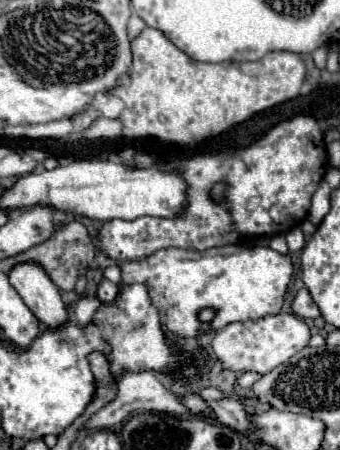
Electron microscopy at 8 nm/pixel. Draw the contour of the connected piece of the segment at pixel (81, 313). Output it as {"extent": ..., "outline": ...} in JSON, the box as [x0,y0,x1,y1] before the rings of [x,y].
{"extent":[75,296,99,326],"outline":[[[83,296],[79,298],[75,306],[75,320],[79,326],[87,326],[93,320],[95,310],[99,308],[99,300],[95,296]]]}

